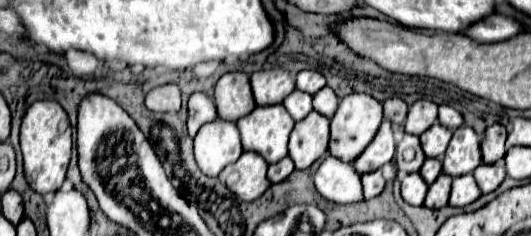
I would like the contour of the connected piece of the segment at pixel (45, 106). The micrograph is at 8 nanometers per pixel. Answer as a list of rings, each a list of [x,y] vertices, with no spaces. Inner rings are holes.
[[[41,100],[31,104],[21,124],[21,152],[25,178],[35,192],[43,196],[53,194],[61,188],[67,178],[71,148],[71,124],[67,120],[67,112],[53,100]]]

